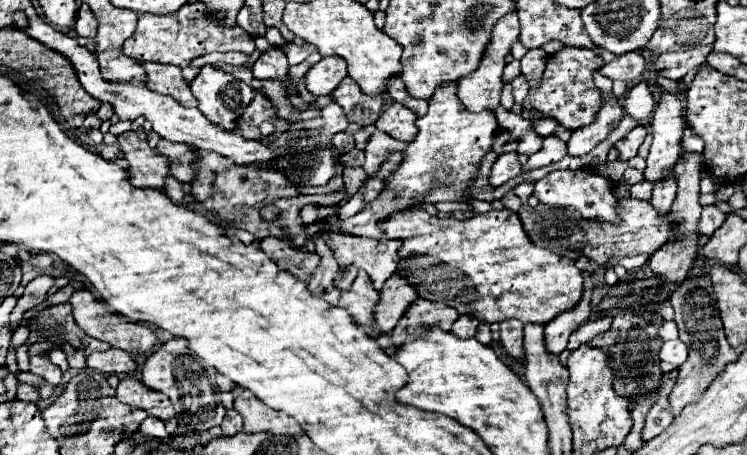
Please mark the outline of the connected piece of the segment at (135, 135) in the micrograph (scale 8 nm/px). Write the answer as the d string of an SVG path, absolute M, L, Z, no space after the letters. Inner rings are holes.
M128 130L118 136L122 156L130 162L130 178L136 188L154 188L164 192L170 160L148 146L144 130Z

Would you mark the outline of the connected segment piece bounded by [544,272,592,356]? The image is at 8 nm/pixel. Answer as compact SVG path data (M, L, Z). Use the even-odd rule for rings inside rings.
M584 272L584 298L580 300L580 306L576 306L576 310L568 310L568 314L560 314L560 318L554 318L552 322L548 322L548 326L544 328L544 342L546 342L546 350L554 356L558 356L560 352L566 350L568 338L570 334L586 324L590 320L590 296L592 296L592 280L590 274Z

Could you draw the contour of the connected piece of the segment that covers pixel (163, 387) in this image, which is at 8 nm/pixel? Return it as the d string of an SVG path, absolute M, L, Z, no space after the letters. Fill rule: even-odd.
M184 339L170 340L168 344L164 344L162 348L156 351L156 354L152 354L146 360L146 364L141 370L142 382L152 390L167 395L178 410L182 410L186 406L186 402L180 402L180 397L182 396L180 394L171 395L172 382L176 380L174 362L176 362L178 356L184 356L184 354L190 354L190 348L188 348L188 344L184 342Z

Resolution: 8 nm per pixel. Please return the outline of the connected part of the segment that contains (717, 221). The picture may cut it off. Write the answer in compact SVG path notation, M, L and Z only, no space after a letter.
M704 206L702 218L700 218L700 224L698 224L698 232L702 236L710 238L722 226L724 220L726 220L726 214L722 210L718 210L718 206Z

